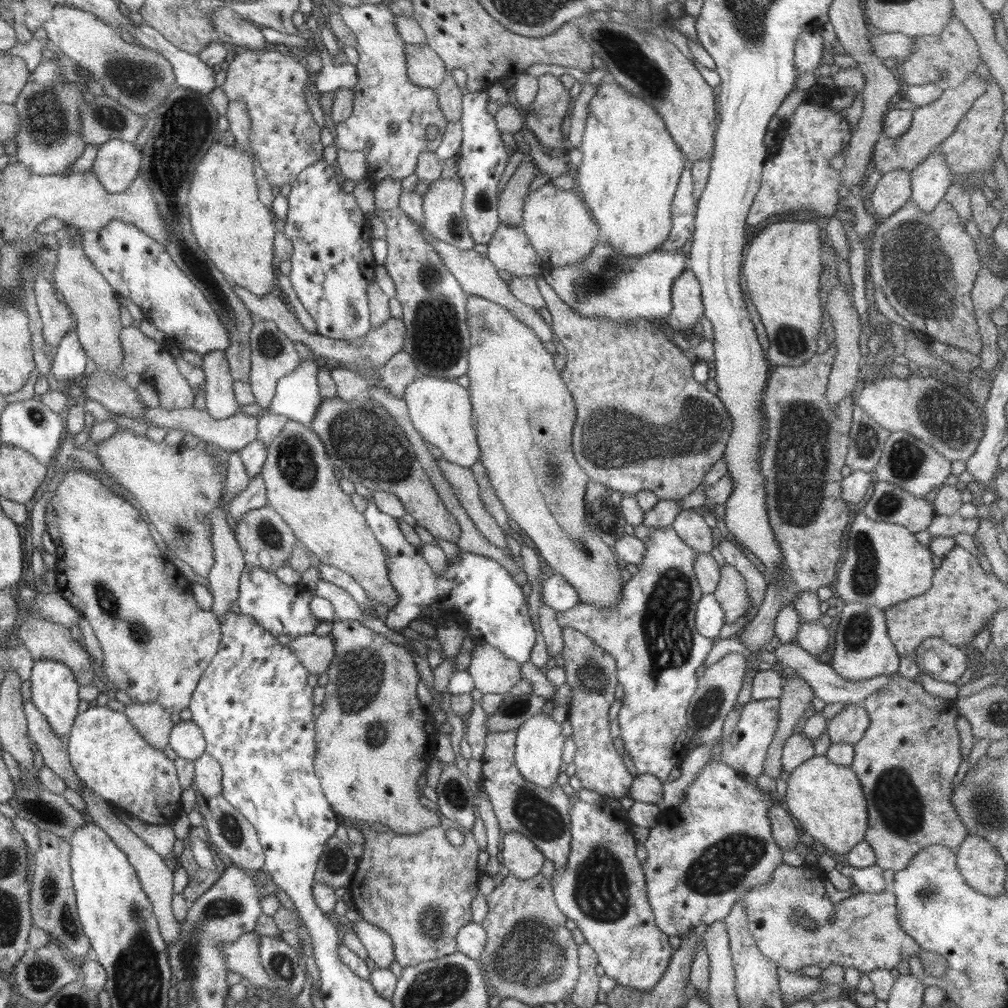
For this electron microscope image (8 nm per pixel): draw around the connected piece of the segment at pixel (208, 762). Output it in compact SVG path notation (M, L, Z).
M208 753L202 754L194 760L194 787L202 796L214 798L222 792L222 769L220 763Z

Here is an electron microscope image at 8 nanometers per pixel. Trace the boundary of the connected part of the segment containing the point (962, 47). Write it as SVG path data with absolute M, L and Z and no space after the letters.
M954 13L940 35L918 36L911 39L915 40L911 53L899 64L901 82L908 86L934 84L943 92L954 89L960 87L962 82L966 82L982 62L975 38L968 34L968 30Z

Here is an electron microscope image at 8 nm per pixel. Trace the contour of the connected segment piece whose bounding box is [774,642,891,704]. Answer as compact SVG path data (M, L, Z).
M795 644L779 645L775 650L776 658L778 662L781 662L783 666L788 668L794 668L798 672L799 676L802 676L804 680L812 687L814 694L820 700L824 700L825 704L836 704L841 702L845 704L860 704L865 698L868 698L871 694L889 686L891 683L891 676L879 676L863 681L849 681L847 678L842 678L828 663L822 663L818 658L812 656L809 652L806 652L801 646Z

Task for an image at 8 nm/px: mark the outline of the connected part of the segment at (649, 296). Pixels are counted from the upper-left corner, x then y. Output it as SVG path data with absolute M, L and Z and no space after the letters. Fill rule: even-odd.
M601 239L591 253L577 263L546 269L542 276L555 293L582 316L597 314L612 322L631 322L644 318L657 324L671 313L671 288L676 277L688 267L687 256L683 250L656 250L631 257L619 253Z

